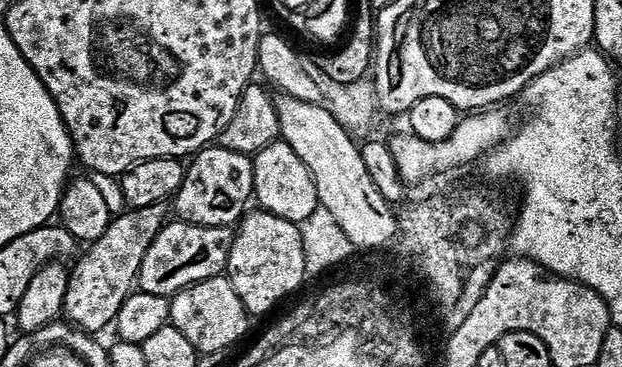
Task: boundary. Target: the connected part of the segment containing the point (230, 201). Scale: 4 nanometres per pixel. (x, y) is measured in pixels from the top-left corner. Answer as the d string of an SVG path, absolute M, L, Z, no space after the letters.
M209 145L203 151L196 152L187 164L183 185L174 196L175 214L177 211L180 214L177 216L193 227L232 227L239 224L254 199L252 164L249 156L219 145Z

